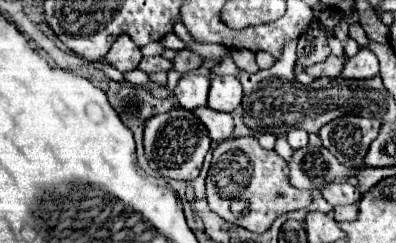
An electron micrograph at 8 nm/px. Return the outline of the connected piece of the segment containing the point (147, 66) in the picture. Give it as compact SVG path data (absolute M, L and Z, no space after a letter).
M152 56L152 58L142 58L142 62L138 64L138 68L146 74L152 74L152 72L158 72L158 70L170 70L172 68L172 62L162 58L162 56Z

